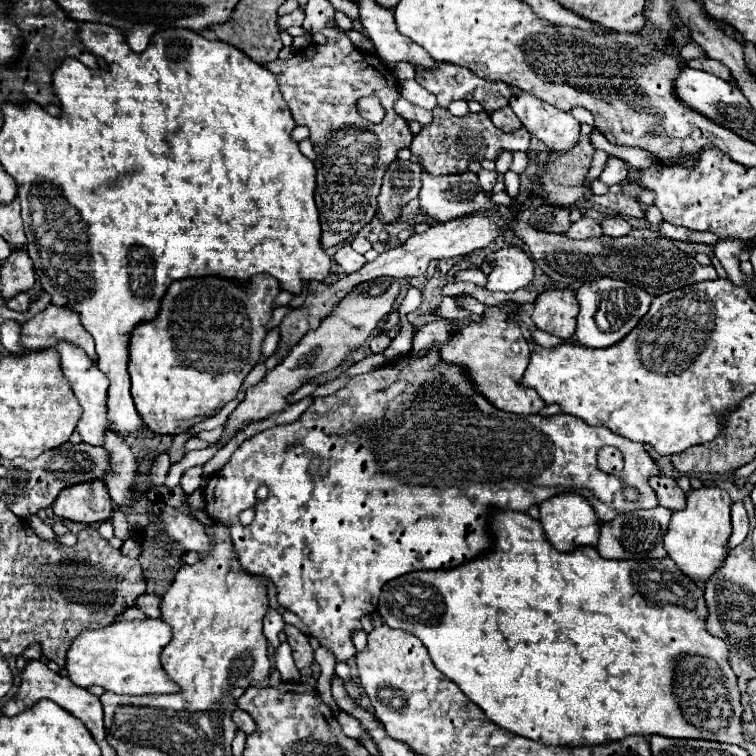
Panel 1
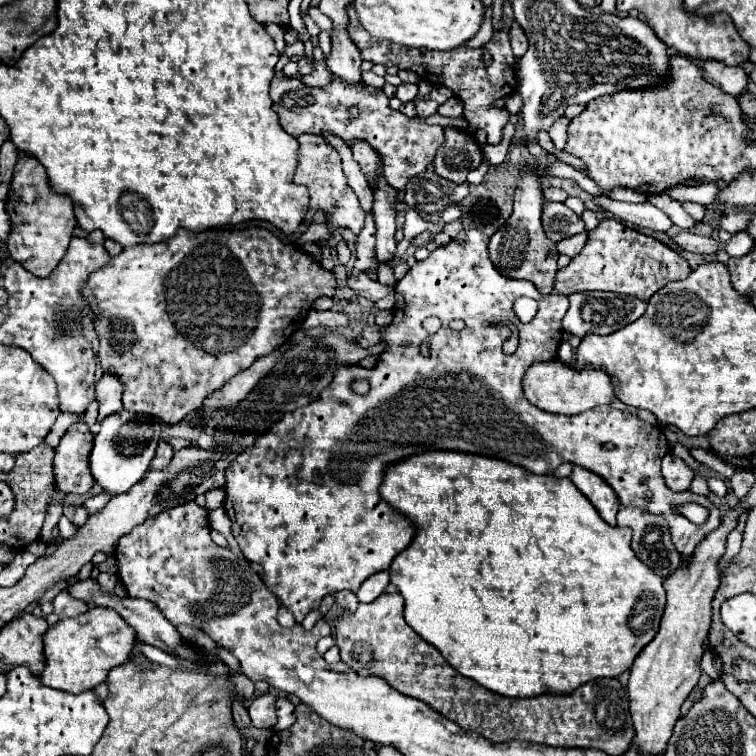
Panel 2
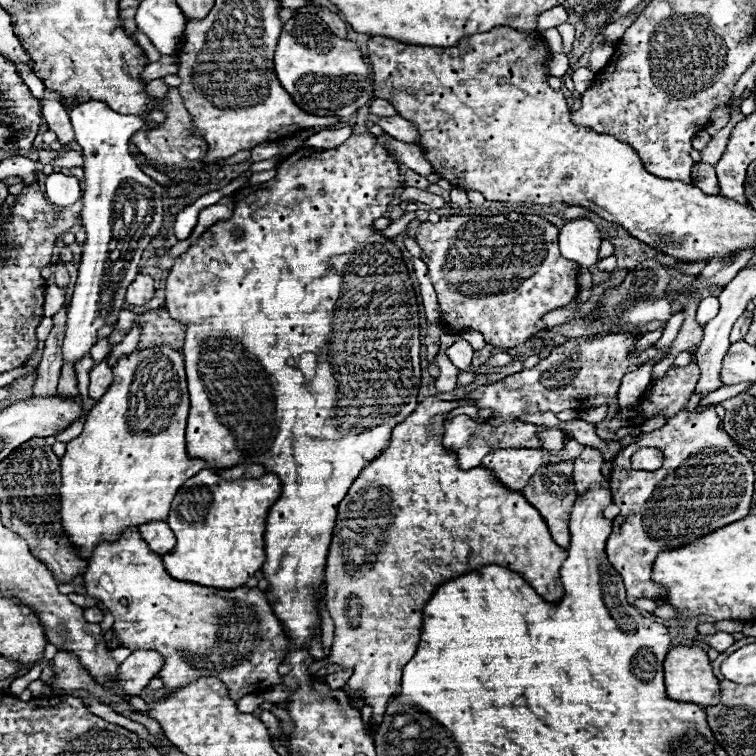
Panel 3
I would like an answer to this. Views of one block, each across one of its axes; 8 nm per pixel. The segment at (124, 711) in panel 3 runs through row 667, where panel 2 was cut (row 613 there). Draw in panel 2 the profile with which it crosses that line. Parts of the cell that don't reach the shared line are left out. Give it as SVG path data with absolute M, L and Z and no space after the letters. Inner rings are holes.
M66 584L66 588L52 600L52 606L54 606L54 614L58 616L58 618L66 618L66 616L78 616L78 614L82 614L82 612L86 612L88 610L88 604L86 602L82 602L82 600L76 600L70 592L68 592L68 586L70 584Z

